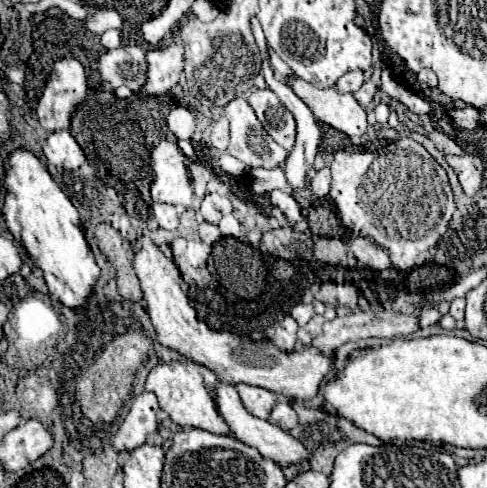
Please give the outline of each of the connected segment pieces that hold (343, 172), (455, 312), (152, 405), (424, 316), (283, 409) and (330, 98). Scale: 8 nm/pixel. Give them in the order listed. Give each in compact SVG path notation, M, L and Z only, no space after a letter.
M402 137L376 153L338 151L334 155L330 169L332 169L330 197L338 207L342 223L354 233L360 233L368 241L382 247L388 253L394 269L406 273L434 257L436 245L446 233L448 223L452 219L454 201L446 171L420 143L416 143L410 137Z
M454 299L452 303L450 303L450 311L448 311L454 319L456 319L456 323L462 327L462 321L464 321L464 299Z
M144 391L142 395L138 395L126 419L122 421L118 431L110 437L112 449L122 453L122 451L132 451L140 447L150 433L158 431L156 411L158 411L158 399L154 393Z
M426 309L426 311L422 311L422 313L418 315L418 323L420 323L420 327L436 325L436 323L438 323L438 319L440 319L438 309Z
M280 401L280 403L272 409L268 421L270 421L272 425L278 425L278 427L284 429L284 431L290 431L290 429L298 423L298 415L296 415L296 411L292 409L290 403Z
M290 77L288 85L310 107L314 117L348 137L362 137L368 131L368 119L362 105L350 93L338 93L332 89L320 89L304 79Z

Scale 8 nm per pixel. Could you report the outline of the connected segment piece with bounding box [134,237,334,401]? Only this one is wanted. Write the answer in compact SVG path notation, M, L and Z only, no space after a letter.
M140 237L140 245L142 247L134 257L134 271L142 283L146 309L156 329L158 341L164 347L170 347L180 355L188 357L190 361L208 367L218 375L222 383L228 385L256 385L280 393L292 401L306 401L316 397L322 379L334 367L332 357L322 355L314 345L304 345L300 349L294 349L292 353L284 353L268 339L254 341L250 337L240 337L228 331L212 331L204 321L196 317L196 311L188 301L174 261L168 259L160 251L160 247L152 243L148 237Z

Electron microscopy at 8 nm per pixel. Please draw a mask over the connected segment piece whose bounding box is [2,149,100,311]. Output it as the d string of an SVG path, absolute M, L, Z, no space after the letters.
M18 149L8 157L4 185L8 191L2 209L6 225L14 239L26 247L30 257L44 271L48 293L70 309L84 309L90 295L94 293L94 285L100 277L100 267L84 239L76 207L54 183L46 167L30 151L24 149Z

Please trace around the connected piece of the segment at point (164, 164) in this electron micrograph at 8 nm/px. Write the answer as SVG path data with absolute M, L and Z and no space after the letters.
M160 141L150 151L152 161L152 185L150 193L154 201L170 203L182 209L192 207L192 185L184 163L184 153L172 141Z

